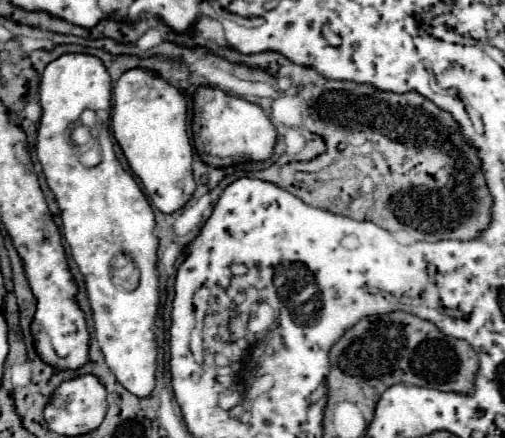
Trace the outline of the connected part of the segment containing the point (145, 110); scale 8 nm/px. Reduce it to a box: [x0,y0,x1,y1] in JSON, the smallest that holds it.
[112,69,196,213]

